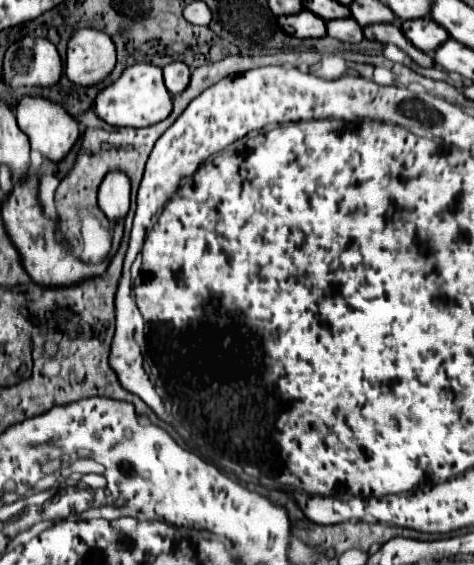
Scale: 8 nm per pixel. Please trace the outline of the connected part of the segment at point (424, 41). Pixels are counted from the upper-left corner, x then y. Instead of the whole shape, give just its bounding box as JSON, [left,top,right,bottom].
[402,18,448,52]

